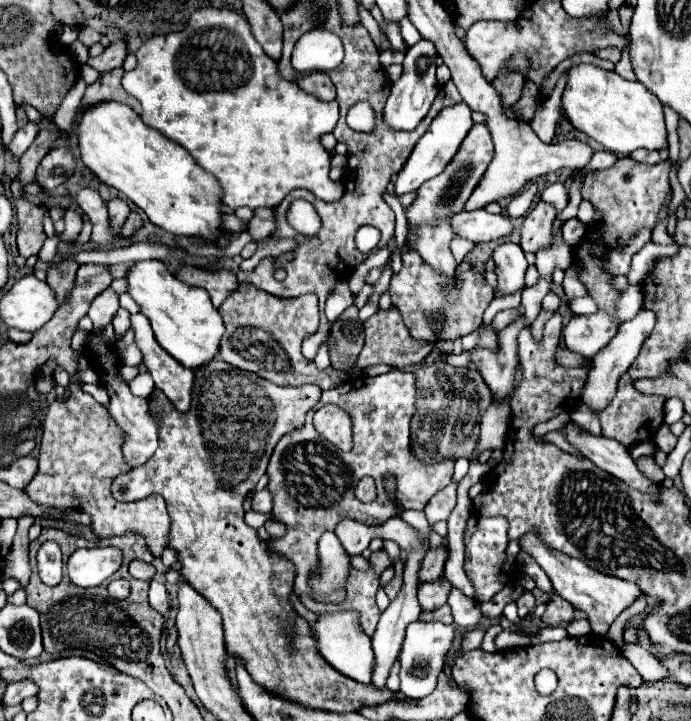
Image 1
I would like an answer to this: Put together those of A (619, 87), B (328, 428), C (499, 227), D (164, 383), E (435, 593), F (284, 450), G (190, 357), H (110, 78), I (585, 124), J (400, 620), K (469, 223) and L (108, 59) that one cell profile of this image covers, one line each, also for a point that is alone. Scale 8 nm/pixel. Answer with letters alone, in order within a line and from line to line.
A I
B
C K
D
E
F
G
H
J
L

